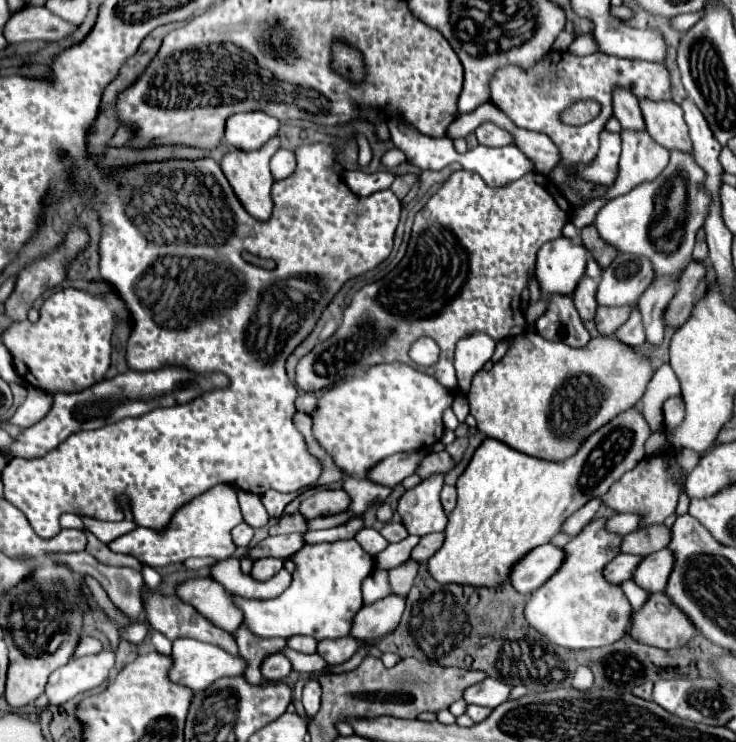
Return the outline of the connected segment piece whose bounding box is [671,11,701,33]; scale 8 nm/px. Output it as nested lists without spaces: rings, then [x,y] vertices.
[[[699,11],[699,13],[691,13],[691,15],[673,17],[673,19],[671,19],[671,25],[673,25],[673,29],[677,29],[679,33],[685,33],[685,31],[689,31],[689,27],[691,27],[693,23],[697,23],[697,19],[701,19],[701,11]]]

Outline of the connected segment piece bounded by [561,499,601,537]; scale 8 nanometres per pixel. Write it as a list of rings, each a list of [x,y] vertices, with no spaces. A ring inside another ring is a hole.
[[[591,499],[589,503],[585,503],[579,511],[575,511],[571,517],[565,519],[565,523],[563,523],[563,527],[561,527],[561,533],[569,535],[569,537],[575,537],[575,535],[593,519],[593,515],[597,513],[599,505],[601,505],[599,499]]]

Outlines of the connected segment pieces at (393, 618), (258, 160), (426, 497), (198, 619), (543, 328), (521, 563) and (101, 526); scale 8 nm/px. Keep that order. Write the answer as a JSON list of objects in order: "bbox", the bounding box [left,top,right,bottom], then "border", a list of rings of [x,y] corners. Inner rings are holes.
[{"bbox":[349,595,405,641],"border":[[[389,595],[385,599],[379,599],[373,605],[365,605],[353,617],[349,635],[359,641],[387,635],[395,631],[397,623],[401,621],[403,609],[405,609],[405,599],[397,595]]]},{"bbox":[221,135,281,219],"border":[[[273,135],[269,143],[265,143],[261,149],[257,151],[237,151],[237,149],[229,149],[223,159],[221,159],[221,169],[227,177],[227,181],[231,183],[233,191],[237,193],[237,197],[241,197],[241,203],[245,203],[245,209],[259,219],[267,219],[271,215],[273,209],[273,201],[271,201],[271,185],[273,185],[273,177],[269,171],[269,159],[281,149],[281,141],[279,135]]]},{"bbox":[397,475,447,537],"border":[[[431,475],[403,493],[397,513],[401,515],[409,535],[423,537],[427,533],[439,533],[445,529],[447,515],[439,501],[441,487],[443,475]]]},{"bbox":[143,589,239,655],"border":[[[147,589],[147,591],[143,591],[143,603],[145,603],[145,613],[147,613],[151,627],[155,631],[161,631],[163,635],[167,635],[171,641],[175,641],[177,637],[191,637],[191,639],[199,639],[199,641],[205,641],[205,643],[217,643],[219,647],[225,647],[225,651],[229,651],[229,653],[235,653],[235,655],[239,653],[237,643],[229,633],[215,627],[209,619],[205,619],[199,611],[195,611],[195,607],[183,603],[175,595],[163,597],[163,595],[155,595]]]},{"bbox":[535,293,591,347],"border":[[[559,293],[549,297],[545,313],[535,321],[535,329],[543,339],[563,341],[571,347],[583,347],[591,339],[573,299]]]},{"bbox":[509,543,561,595],"border":[[[551,543],[539,545],[523,555],[509,573],[509,583],[523,595],[533,593],[541,587],[561,565],[561,549],[553,547]]]},{"bbox":[81,495,137,543],"border":[[[125,495],[119,497],[119,504],[125,513],[125,519],[119,523],[111,523],[111,521],[97,521],[95,517],[89,515],[81,515],[81,521],[85,523],[85,527],[103,543],[109,543],[133,529],[137,529],[137,523],[133,521],[133,515],[129,507],[129,500]]]}]

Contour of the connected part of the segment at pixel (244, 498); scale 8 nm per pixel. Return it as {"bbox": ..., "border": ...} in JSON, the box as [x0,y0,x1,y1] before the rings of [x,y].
{"bbox":[237,491,269,529],"border":[[[237,491],[237,497],[239,497],[239,505],[241,505],[243,519],[247,525],[251,525],[255,529],[267,525],[269,515],[267,515],[267,511],[265,511],[265,507],[257,495],[247,493],[247,491]]]}

